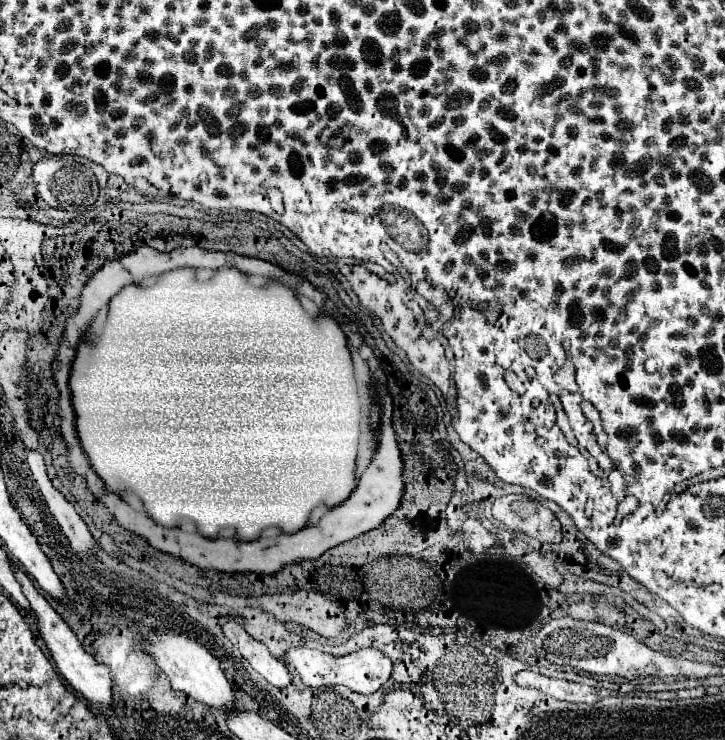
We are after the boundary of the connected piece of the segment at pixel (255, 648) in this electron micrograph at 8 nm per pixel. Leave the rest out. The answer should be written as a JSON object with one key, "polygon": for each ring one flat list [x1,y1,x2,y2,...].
{"polygon":[[226,622,222,626,222,632,226,638,240,650,240,654,250,662,250,666,272,686,284,690,292,682,292,674,288,672,286,664,276,660,266,646,262,646,258,640,254,640,238,622]]}

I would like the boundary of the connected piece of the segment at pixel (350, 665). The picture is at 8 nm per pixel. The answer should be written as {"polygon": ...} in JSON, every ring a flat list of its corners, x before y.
{"polygon":[[294,648,286,654,286,660,296,668,296,672,300,674,302,682,306,686,312,688,322,688,322,686,346,686,352,692,358,694,374,694,390,676,394,670,392,660,382,654,376,648,366,648,366,650,358,650,352,654,346,654,342,658,324,654,320,650,310,650,310,648]]}

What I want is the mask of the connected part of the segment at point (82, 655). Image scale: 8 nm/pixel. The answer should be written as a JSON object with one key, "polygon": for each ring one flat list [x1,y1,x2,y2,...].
{"polygon":[[22,570,16,572,16,578,18,578,18,582,22,584,22,592,24,592,26,598,30,600,30,606,32,606,32,610,34,610,36,616,38,616,40,634,42,634,42,638,44,638,44,642,46,642,46,646,48,646,48,650,50,650,50,654,52,654,52,658,54,658,54,662,56,662,56,668,58,668,60,676,62,676,76,692,80,692,90,704,112,710,112,708,114,708,114,700,112,700,112,676,110,676,110,668,98,664,98,662,82,648,82,644,78,642,76,634,70,630,70,626,54,612,54,608,48,604,48,600,42,598,42,594,38,594,38,590,36,590,34,584,32,584,32,580,30,580]]}

